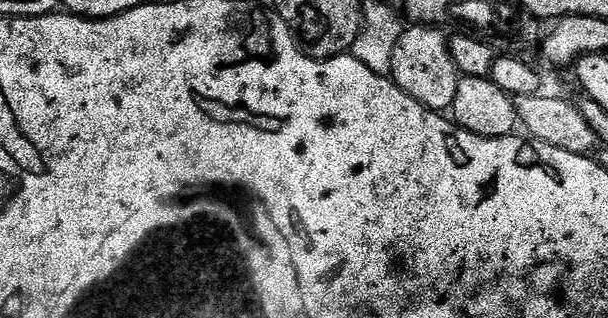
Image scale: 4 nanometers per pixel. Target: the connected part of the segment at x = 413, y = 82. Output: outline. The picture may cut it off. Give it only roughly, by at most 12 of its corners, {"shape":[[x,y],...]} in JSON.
{"shape":[[401,29],[390,77],[427,110],[448,112],[462,76],[446,34]]}

